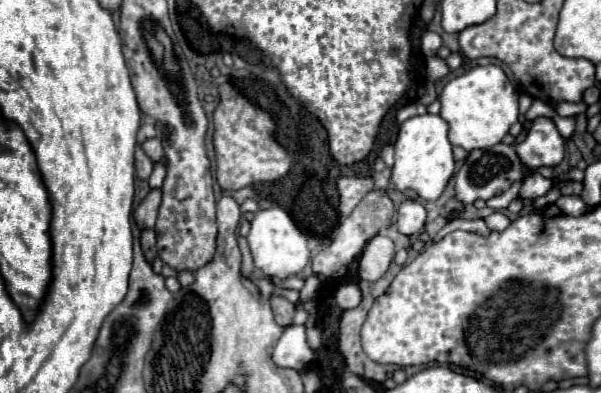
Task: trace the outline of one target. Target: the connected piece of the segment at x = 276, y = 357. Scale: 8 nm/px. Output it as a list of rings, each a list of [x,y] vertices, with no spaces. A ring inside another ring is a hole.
[[[305,326],[285,328],[273,350],[273,362],[281,368],[305,370],[315,358],[315,352],[309,348],[305,338]]]

